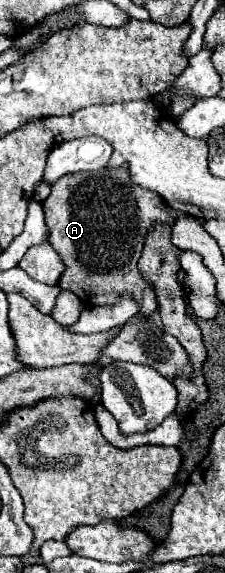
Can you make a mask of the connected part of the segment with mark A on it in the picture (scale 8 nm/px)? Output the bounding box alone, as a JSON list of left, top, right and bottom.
[42,168,174,316]

